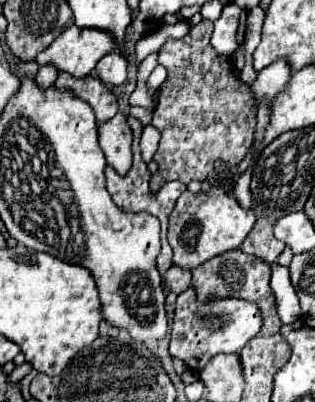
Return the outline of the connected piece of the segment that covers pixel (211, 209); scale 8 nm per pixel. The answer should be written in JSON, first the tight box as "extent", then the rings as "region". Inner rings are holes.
{"extent":[168,184,256,270],"region":[[[222,184],[212,186],[210,192],[206,194],[204,192],[192,194],[184,190],[176,202],[174,212],[170,214],[170,228],[168,228],[168,242],[174,250],[172,256],[174,264],[184,270],[192,270],[218,254],[238,248],[244,242],[246,234],[252,230],[254,222],[256,222],[254,210],[240,208],[234,194],[226,192]]]}

